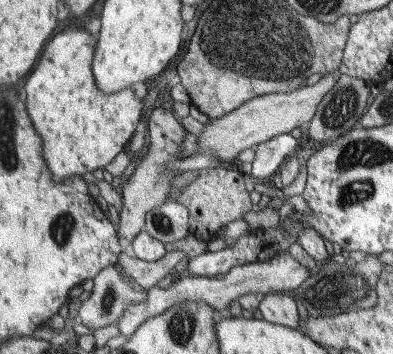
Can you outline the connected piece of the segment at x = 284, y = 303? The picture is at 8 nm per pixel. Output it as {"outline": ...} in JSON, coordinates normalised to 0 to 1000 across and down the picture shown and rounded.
{"outline":[[[690,825],[672,831],[656,873],[674,907],[725,918],[743,929],[761,927],[763,893],[751,847],[738,828]]]}

